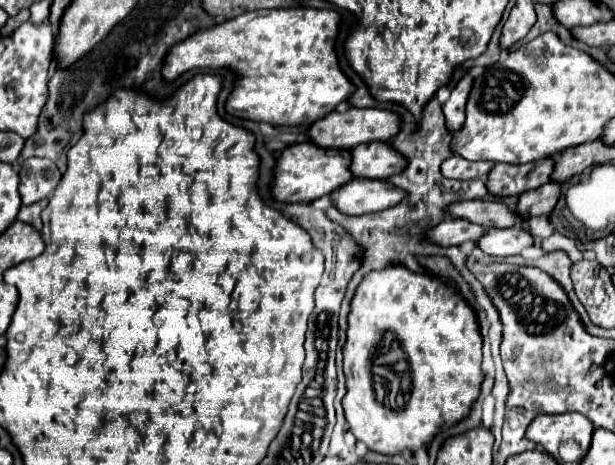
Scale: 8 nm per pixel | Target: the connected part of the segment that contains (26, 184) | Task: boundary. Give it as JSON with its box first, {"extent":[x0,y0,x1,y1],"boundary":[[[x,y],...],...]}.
{"extent":[19,158,61,204],"boundary":[[[27,158],[19,172],[19,194],[23,204],[33,204],[47,198],[59,180],[61,174],[55,162],[47,158]]]}

